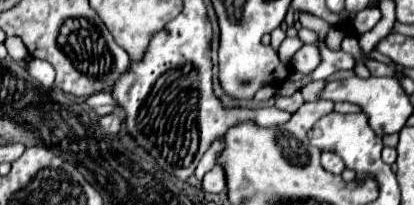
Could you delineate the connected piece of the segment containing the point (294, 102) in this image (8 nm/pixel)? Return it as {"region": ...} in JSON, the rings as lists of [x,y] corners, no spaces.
{"region":[[[296,91],[294,95],[288,95],[288,97],[276,97],[276,107],[284,109],[288,113],[294,113],[302,103],[304,103],[304,99],[302,99],[300,91]]]}

